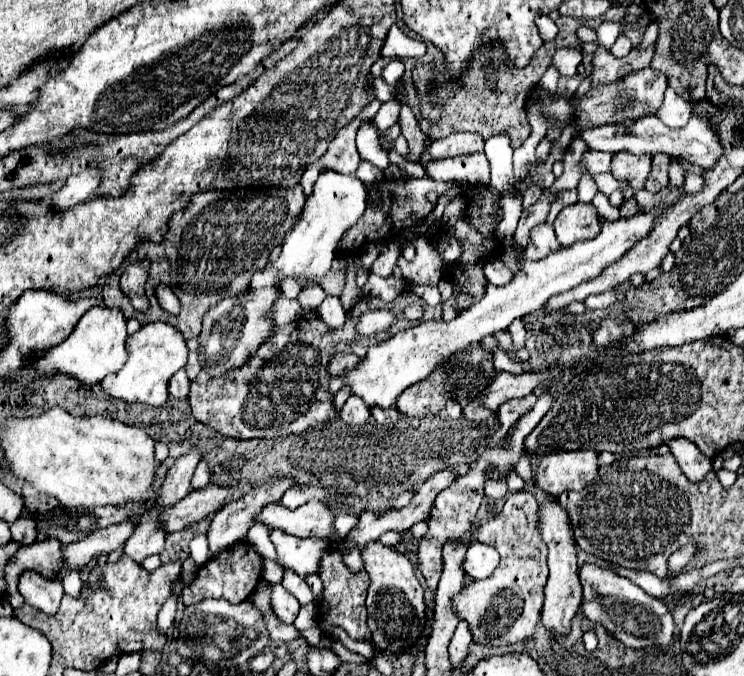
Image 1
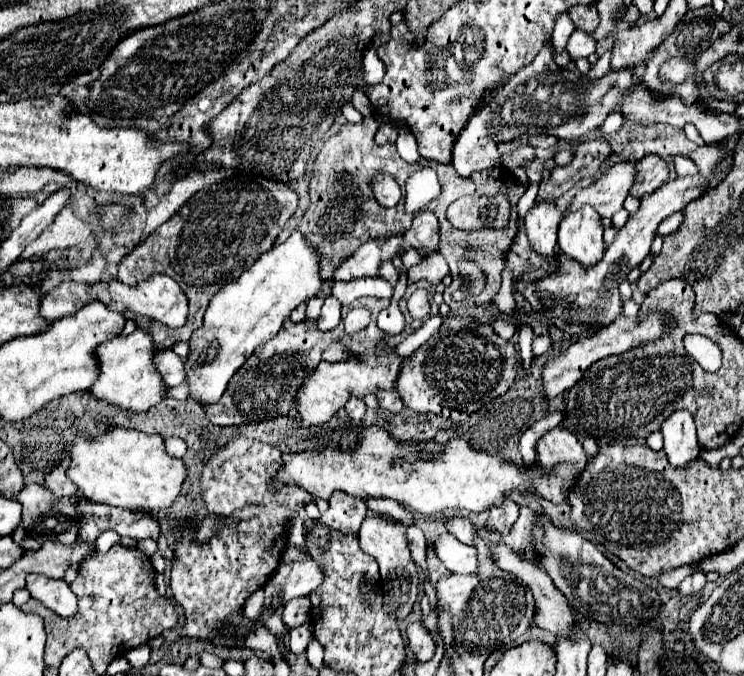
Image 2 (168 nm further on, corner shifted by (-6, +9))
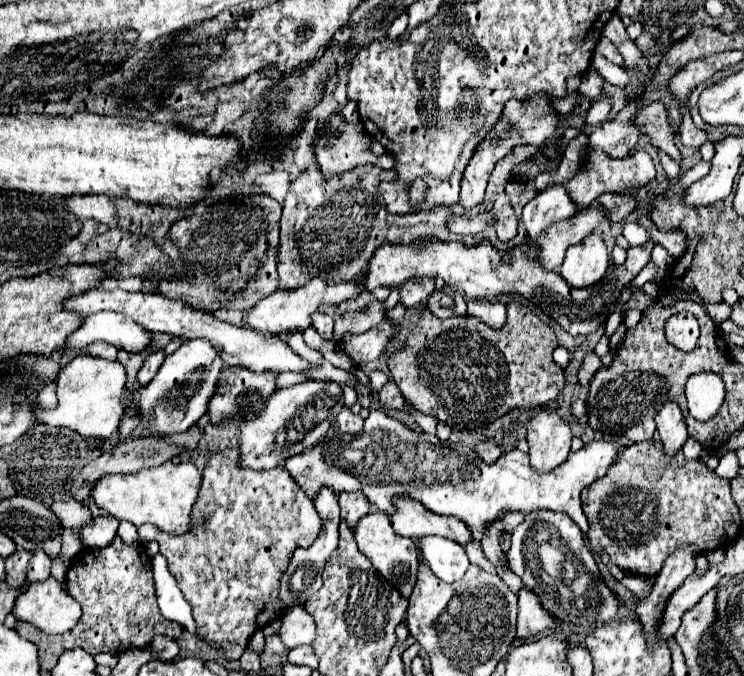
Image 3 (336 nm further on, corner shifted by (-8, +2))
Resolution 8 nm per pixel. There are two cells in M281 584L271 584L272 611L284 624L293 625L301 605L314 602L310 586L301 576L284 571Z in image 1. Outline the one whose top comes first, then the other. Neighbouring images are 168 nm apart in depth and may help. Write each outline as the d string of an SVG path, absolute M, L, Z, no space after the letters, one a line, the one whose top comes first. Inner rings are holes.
M284 571L283 575L284 579L281 582L282 586L284 586L289 594L293 594L301 605L314 602L315 598L312 594L312 590L301 576L297 576L289 571Z
M271 584L272 611L284 624L293 625L301 609L301 604L293 594L281 584Z

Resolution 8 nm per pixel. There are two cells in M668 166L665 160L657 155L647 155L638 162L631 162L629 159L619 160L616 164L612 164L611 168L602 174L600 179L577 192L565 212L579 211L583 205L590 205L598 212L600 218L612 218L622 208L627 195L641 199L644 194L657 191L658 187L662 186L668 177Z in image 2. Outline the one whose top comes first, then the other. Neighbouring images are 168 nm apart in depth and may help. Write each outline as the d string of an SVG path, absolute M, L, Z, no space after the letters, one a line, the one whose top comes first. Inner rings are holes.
M647 155L642 160L635 162L637 179L629 189L629 195L641 199L644 194L657 191L668 177L669 165L661 156Z
M629 159L619 160L589 186L577 192L565 212L579 211L583 205L590 205L600 218L612 218L624 203L629 189L637 179L635 162Z

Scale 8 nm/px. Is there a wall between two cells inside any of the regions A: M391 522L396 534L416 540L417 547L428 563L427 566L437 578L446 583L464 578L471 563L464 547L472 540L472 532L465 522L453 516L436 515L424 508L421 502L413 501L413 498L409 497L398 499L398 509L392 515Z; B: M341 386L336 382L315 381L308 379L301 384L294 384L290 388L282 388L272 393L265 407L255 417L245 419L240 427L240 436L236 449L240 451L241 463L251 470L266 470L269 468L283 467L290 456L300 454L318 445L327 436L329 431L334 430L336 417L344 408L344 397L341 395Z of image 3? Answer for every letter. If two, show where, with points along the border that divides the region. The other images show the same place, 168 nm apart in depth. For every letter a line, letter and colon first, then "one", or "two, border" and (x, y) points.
A: two, border (416, 540), (423, 536), (439, 535), (452, 539), (463, 547)
B: one

